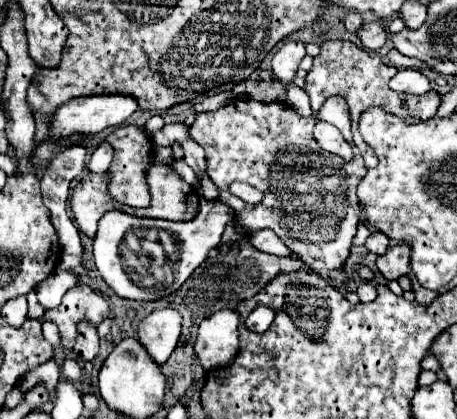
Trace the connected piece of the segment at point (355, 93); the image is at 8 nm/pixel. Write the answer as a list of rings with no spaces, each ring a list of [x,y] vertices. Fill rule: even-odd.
[[[330,40],[322,44],[322,52],[318,58],[314,58],[314,66],[312,70],[306,74],[306,84],[304,84],[304,92],[310,96],[310,106],[312,112],[318,114],[318,108],[330,98],[330,96],[342,96],[348,104],[350,116],[352,116],[352,134],[354,134],[354,144],[358,146],[358,150],[362,152],[362,158],[366,162],[368,168],[374,168],[378,164],[376,154],[372,152],[372,148],[364,142],[358,131],[358,118],[364,112],[366,104],[376,104],[384,110],[390,110],[392,114],[398,114],[402,120],[410,122],[424,122],[432,116],[436,116],[436,110],[440,106],[440,94],[436,90],[428,90],[422,96],[414,96],[414,94],[398,94],[392,92],[388,88],[388,80],[398,72],[396,66],[392,64],[384,64],[380,58],[370,56],[366,50],[358,48],[352,42],[344,42],[344,40]]]

